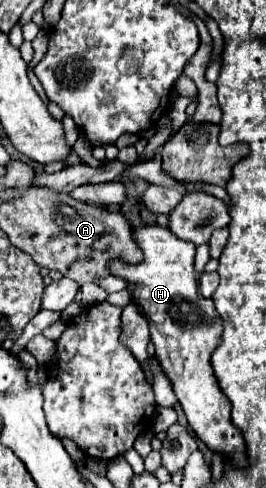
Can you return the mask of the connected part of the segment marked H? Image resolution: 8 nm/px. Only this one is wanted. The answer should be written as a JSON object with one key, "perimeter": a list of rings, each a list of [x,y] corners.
{"perimeter":[[[157,224],[135,228],[133,240],[143,252],[143,262],[127,264],[117,258],[109,262],[109,272],[129,284],[127,290],[131,292],[133,304],[145,312],[143,316],[149,320],[155,356],[171,378],[191,430],[211,450],[231,456],[231,462],[237,466],[245,466],[245,442],[241,430],[231,424],[231,402],[223,394],[211,368],[211,354],[221,338],[221,318],[217,316],[213,302],[199,292],[199,274],[193,268],[195,246],[179,240],[169,228]]]}

